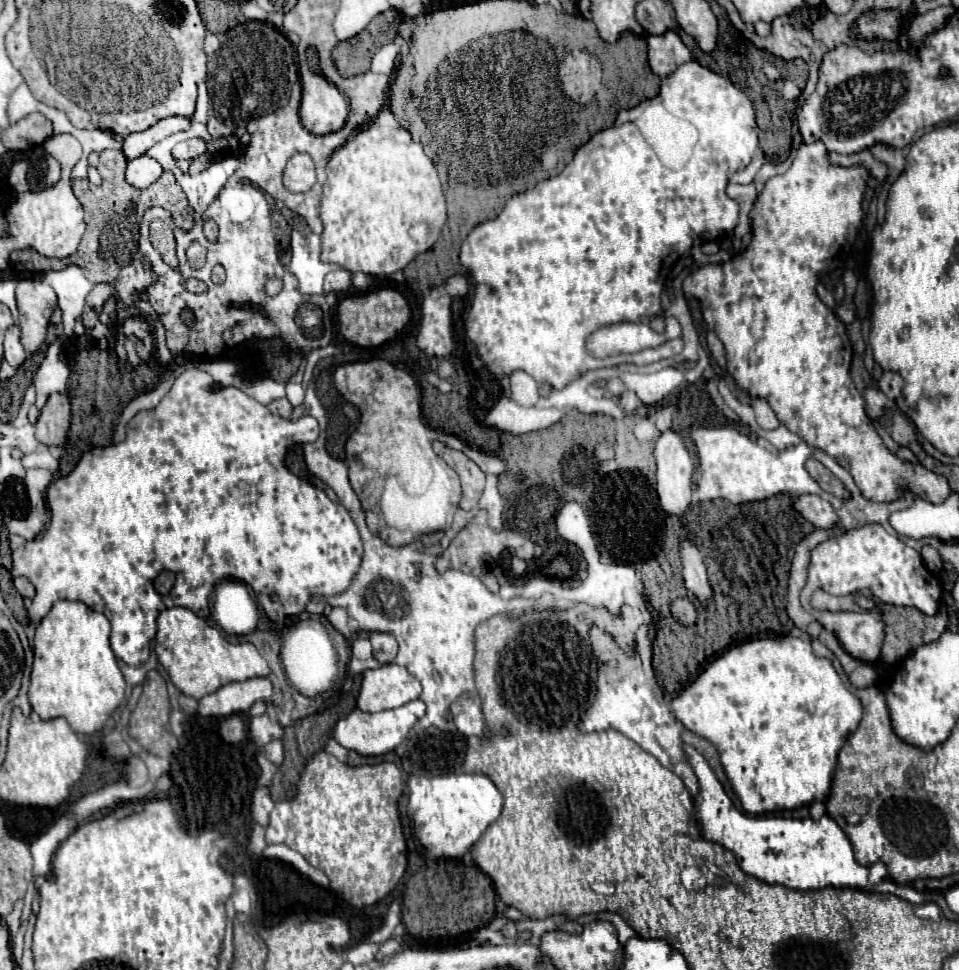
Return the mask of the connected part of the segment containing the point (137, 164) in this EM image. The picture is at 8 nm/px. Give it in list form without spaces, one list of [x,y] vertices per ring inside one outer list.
[[[146,154],[128,162],[126,180],[128,180],[128,184],[132,184],[136,188],[148,188],[160,176],[162,176],[162,166],[158,164],[158,160],[150,158]]]

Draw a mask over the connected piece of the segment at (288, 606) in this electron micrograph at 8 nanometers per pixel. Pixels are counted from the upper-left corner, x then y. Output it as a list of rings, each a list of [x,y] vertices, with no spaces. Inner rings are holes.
[[[192,368],[192,370],[182,372],[176,378],[172,390],[158,404],[158,408],[148,410],[148,412],[138,412],[130,420],[128,438],[124,442],[112,444],[106,448],[94,448],[94,450],[86,452],[82,456],[82,460],[78,462],[78,466],[68,476],[58,478],[50,484],[50,488],[46,492],[46,500],[48,500],[50,514],[52,514],[50,528],[44,532],[42,538],[28,541],[16,552],[12,552],[10,574],[28,578],[36,588],[36,596],[32,600],[32,606],[28,608],[30,620],[34,624],[40,624],[40,620],[48,614],[48,610],[52,608],[52,604],[56,600],[84,602],[86,606],[94,608],[96,612],[106,614],[106,618],[110,620],[110,624],[112,624],[110,646],[112,646],[116,658],[124,660],[128,666],[140,666],[148,660],[148,654],[150,654],[148,644],[156,634],[156,618],[158,618],[160,610],[164,610],[160,594],[154,590],[154,578],[160,574],[160,570],[170,570],[176,574],[176,584],[172,590],[172,598],[174,598],[176,606],[196,608],[196,614],[200,618],[208,618],[208,614],[210,614],[208,596],[210,596],[214,584],[224,578],[238,578],[238,580],[246,582],[248,586],[252,586],[252,590],[258,594],[258,602],[264,608],[266,616],[276,624],[284,624],[286,618],[302,614],[304,606],[308,604],[308,600],[312,596],[332,596],[332,594],[344,592],[350,586],[354,572],[358,572],[358,568],[360,568],[360,560],[362,560],[360,532],[340,502],[332,502],[322,488],[310,484],[308,480],[294,476],[288,468],[284,468],[284,454],[286,454],[288,446],[292,446],[294,442],[314,442],[316,438],[318,438],[318,422],[312,416],[304,416],[300,420],[284,420],[280,416],[274,416],[264,404],[260,404],[252,396],[244,394],[240,388],[218,386],[212,380],[212,376],[202,370]],[[272,594],[276,594],[278,598],[272,600]]]

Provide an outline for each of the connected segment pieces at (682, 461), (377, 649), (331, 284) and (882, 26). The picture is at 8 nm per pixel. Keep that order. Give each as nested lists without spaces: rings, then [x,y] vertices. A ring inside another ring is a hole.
[[[674,430],[662,432],[662,436],[656,442],[654,456],[656,456],[656,462],[658,462],[656,492],[658,492],[660,508],[668,516],[680,518],[688,510],[688,506],[692,502],[692,472],[694,472],[694,462],[692,462],[690,454],[688,454],[688,450],[684,446],[684,440]]]
[[[372,632],[370,634],[370,642],[374,648],[374,658],[382,664],[390,664],[396,658],[398,652],[398,642],[394,640],[394,636],[384,634],[384,632]]]
[[[338,270],[330,272],[324,280],[324,294],[340,294],[340,292],[350,292],[352,290],[352,274],[348,270]]]
[[[880,12],[880,14],[866,14],[858,20],[858,36],[872,40],[896,40],[900,34],[900,18],[896,12]]]

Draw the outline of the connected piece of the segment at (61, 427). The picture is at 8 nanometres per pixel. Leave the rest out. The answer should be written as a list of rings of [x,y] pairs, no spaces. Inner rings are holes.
[[[50,394],[36,424],[36,438],[46,446],[60,446],[70,428],[70,400],[68,394]]]

